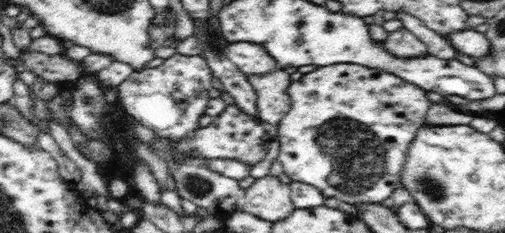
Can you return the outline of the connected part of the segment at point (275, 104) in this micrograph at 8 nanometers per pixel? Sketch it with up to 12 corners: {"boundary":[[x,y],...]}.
{"boundary":[[286,69],[248,75],[257,116],[277,125],[287,115]]}

